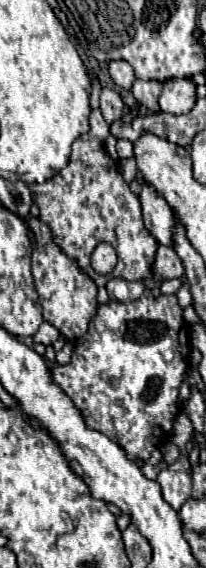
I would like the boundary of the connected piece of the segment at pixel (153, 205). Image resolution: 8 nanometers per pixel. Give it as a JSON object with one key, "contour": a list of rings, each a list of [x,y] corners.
{"contour":[[[138,179],[142,185],[140,191],[140,203],[144,211],[144,223],[146,229],[158,239],[162,245],[172,245],[172,227],[174,227],[174,217],[172,209],[166,203],[166,199],[144,179]]]}

